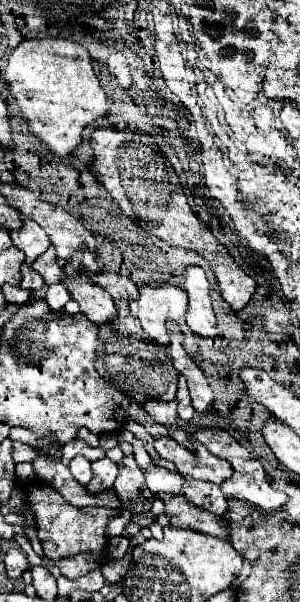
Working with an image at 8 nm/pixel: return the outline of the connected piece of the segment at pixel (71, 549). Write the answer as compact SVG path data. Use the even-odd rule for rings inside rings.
M34 480L30 484L30 488L26 490L26 500L30 502L30 510L36 516L36 532L42 544L42 550L48 558L52 560L62 560L62 558L70 558L76 556L80 552L94 552L100 556L108 554L108 522L114 516L120 516L120 510L112 510L112 508L100 508L100 506L86 506L86 508L76 508L70 506L59 492L50 490L50 486L42 486L42 482Z

